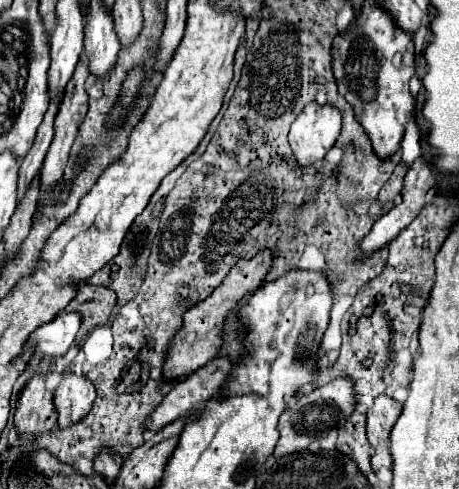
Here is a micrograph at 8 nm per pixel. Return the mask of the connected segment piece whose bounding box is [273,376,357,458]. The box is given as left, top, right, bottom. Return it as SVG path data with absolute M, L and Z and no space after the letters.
M337 376L337 380L331 380L329 384L315 388L311 394L299 396L297 402L285 408L285 412L279 418L281 438L277 442L273 456L281 458L305 450L311 442L327 436L331 428L341 428L341 424L345 424L345 420L355 412L355 406L357 406L357 392L353 392L353 380L349 380L347 376Z

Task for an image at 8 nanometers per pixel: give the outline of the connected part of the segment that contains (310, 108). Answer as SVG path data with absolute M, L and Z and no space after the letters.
M311 102L291 124L289 144L299 166L313 166L325 158L341 132L341 114L337 108Z

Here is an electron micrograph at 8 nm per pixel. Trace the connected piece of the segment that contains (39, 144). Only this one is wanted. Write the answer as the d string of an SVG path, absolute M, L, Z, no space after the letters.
M57 102L49 104L49 110L45 112L43 116L43 122L41 126L37 128L37 136L35 136L35 142L29 150L29 154L23 158L21 162L21 170L19 170L19 182L17 182L17 200L23 200L27 190L29 190L29 184L33 182L33 178L39 174L41 166L43 166L43 160L45 160L45 154L49 150L49 144L51 144L51 138L53 138L53 120L55 120L55 114L57 114Z

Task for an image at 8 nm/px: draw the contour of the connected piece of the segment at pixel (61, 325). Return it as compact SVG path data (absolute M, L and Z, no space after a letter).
M59 312L53 322L37 328L27 340L25 348L33 348L37 358L59 358L75 344L81 316L77 312Z

